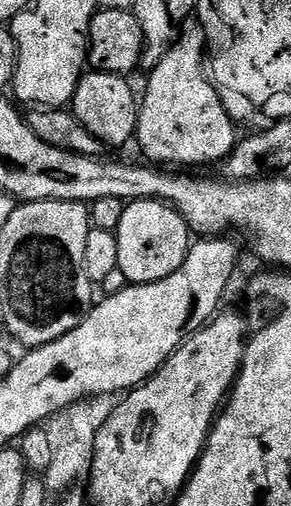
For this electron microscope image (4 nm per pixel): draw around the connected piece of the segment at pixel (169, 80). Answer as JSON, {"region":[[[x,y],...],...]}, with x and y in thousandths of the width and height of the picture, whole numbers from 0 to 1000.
{"region":[[[674,40],[649,42],[608,65],[605,81],[543,119],[543,126],[505,148],[509,172],[474,202],[467,229],[464,287],[481,287],[481,296],[498,304],[505,318],[522,324],[560,324],[577,332],[646,332],[632,328],[715,328],[725,320],[756,324],[808,292],[818,267],[814,243],[797,239],[756,196],[756,178],[715,164],[701,148],[701,91],[708,93],[708,59]]]}

